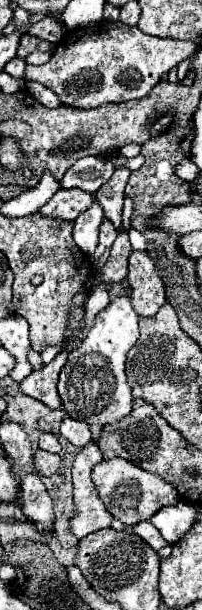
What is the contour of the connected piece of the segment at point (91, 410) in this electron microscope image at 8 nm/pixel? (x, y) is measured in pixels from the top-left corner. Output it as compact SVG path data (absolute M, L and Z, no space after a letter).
M120 296L114 302L110 302L108 308L96 316L96 322L90 328L88 336L82 340L82 344L76 350L72 350L68 354L68 360L60 372L58 390L60 390L62 406L72 418L78 418L88 424L104 426L104 424L122 420L132 410L132 394L130 394L130 386L126 382L124 362L126 362L126 352L136 344L136 340L138 340L138 314L130 306L130 298Z

